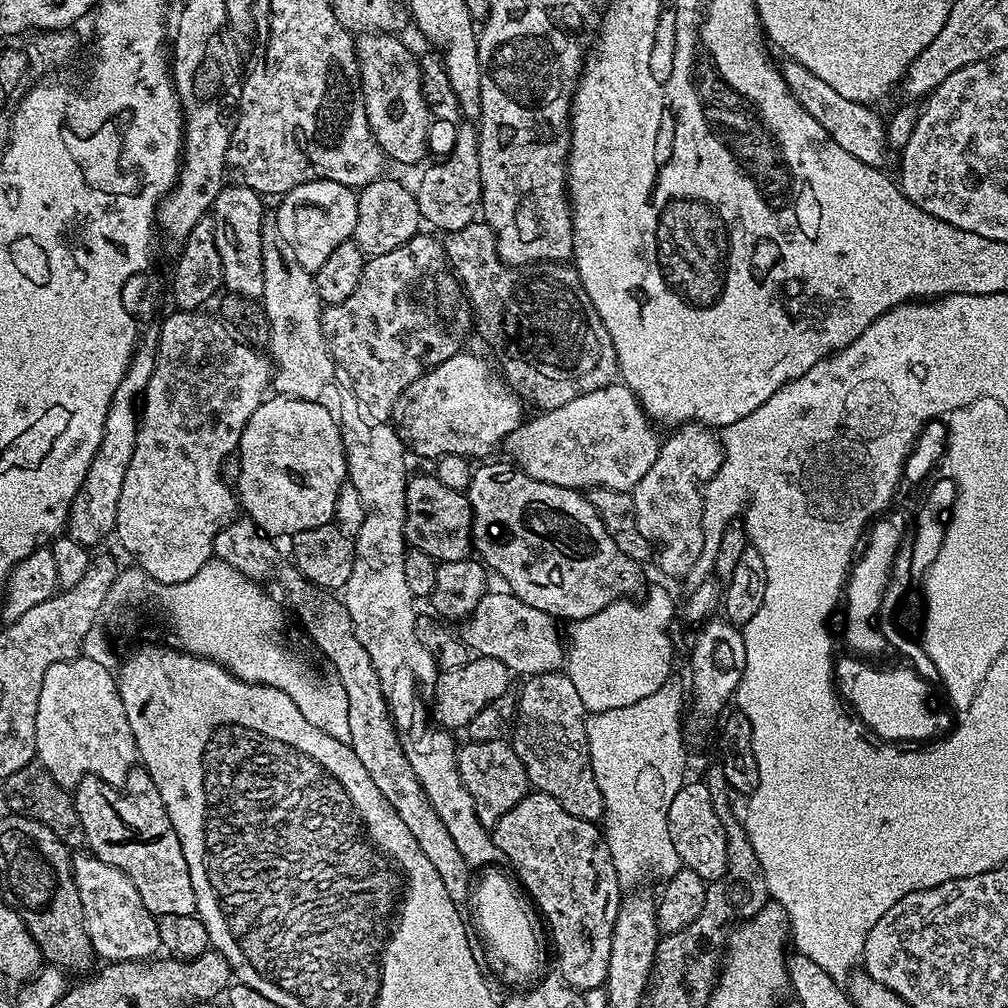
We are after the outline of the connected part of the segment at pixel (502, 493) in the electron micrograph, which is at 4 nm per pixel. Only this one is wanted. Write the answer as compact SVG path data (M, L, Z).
M492 462L481 463L484 465L473 471L466 495L475 520L475 551L480 551L479 559L508 583L505 584L507 591L526 602L526 606L534 606L534 610L542 610L557 621L575 622L590 618L616 600L631 597L634 594L631 592L639 590L641 565L618 548L583 491L538 482L511 463L488 463Z

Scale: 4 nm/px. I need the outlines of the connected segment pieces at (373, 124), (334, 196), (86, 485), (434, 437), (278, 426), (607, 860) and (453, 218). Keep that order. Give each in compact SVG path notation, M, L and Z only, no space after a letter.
M361 32L355 37L360 85L366 102L366 118L376 145L389 161L416 164L429 155L428 128L434 119L420 89L420 61L391 32Z
M329 180L302 182L302 186L294 186L294 190L279 197L277 204L280 205L274 209L276 225L282 238L290 242L294 254L298 254L298 262L302 262L308 272L315 274L342 242L353 239L355 223L358 222L356 198L353 189L342 186L342 182Z
M156 330L146 333L145 336L143 333L142 339L137 343L130 366L110 402L98 454L94 462L90 462L90 470L86 470L86 478L78 494L72 499L66 532L89 550L95 549L95 544L102 543L107 536L111 537L115 533L122 481L126 478L126 469L130 467L130 458L134 458L134 442L138 438L140 429L138 405L141 403L144 391L150 386L150 378L154 374L156 365L156 346L159 343L160 334Z
M460 350L455 356L446 358L446 362L429 368L402 390L398 402L394 402L390 424L409 453L417 452L431 458L488 458L499 444L501 447L507 441L512 431L520 427L526 416L525 405L489 364L480 356Z
M269 395L242 430L239 456L240 477L234 480L238 504L262 533L291 538L302 530L333 523L338 490L348 479L348 463L340 428L326 406Z
M532 790L517 802L514 810L502 814L496 827L491 829L491 834L501 857L512 863L511 871L524 885L524 890L532 897L539 915L546 921L554 945L554 960L555 963L556 960L560 963L560 979L577 990L601 987L608 979L612 931L622 899L622 885L614 870L603 831L593 821L583 820L567 812L557 800L550 798L550 794Z
M470 120L457 125L455 144L448 158L428 167L422 174L415 196L421 219L447 234L475 221L481 198L479 129Z

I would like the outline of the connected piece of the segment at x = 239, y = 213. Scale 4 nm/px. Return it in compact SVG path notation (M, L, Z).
M242 182L229 183L212 204L211 216L216 219L218 258L222 258L223 287L228 292L260 300L262 294L262 226L266 209L260 193Z

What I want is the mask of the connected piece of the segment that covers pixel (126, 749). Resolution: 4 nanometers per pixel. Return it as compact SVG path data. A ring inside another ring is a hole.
M86 655L73 660L54 662L42 678L42 694L38 694L38 718L36 719L36 760L58 782L58 786L72 790L84 776L97 776L102 782L122 786L128 771L138 764L138 753L130 722L126 718L126 706L120 697L120 686L112 668L94 662Z

